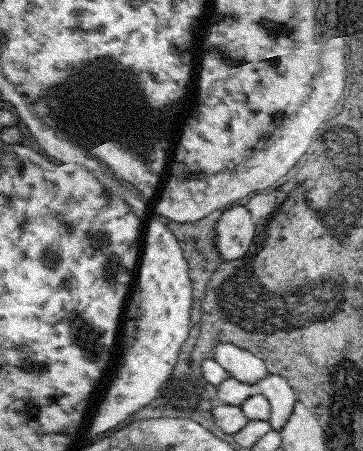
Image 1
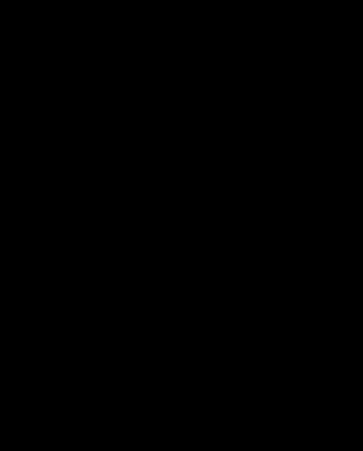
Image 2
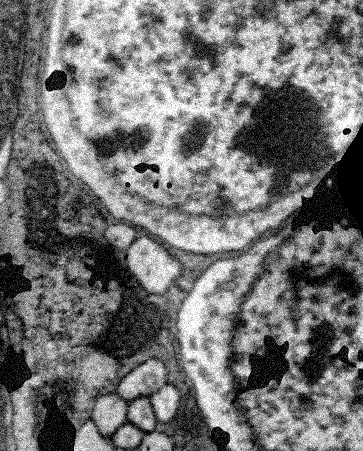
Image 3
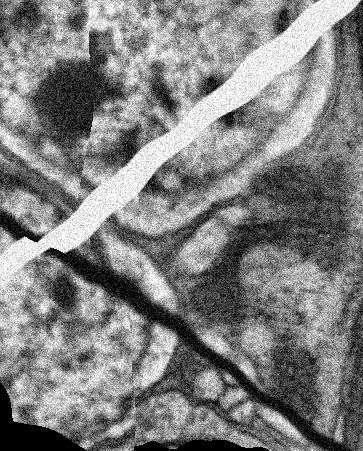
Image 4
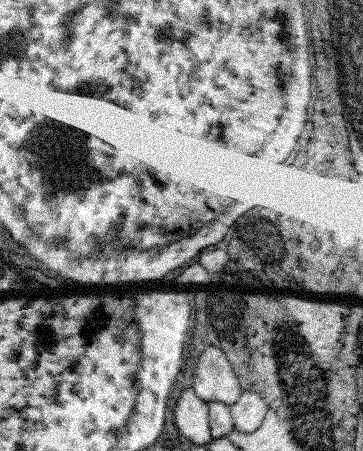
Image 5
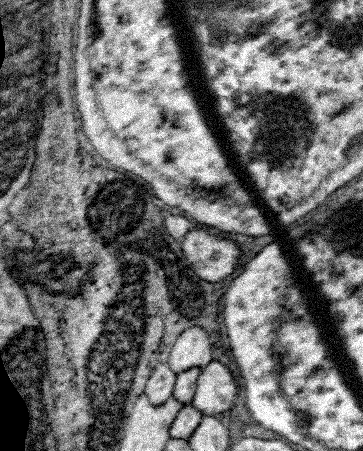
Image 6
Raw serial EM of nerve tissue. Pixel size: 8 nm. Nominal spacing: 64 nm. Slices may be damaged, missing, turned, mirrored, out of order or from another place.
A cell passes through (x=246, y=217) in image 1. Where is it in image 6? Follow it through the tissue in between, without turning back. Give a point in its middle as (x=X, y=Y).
(x=214, y=260)

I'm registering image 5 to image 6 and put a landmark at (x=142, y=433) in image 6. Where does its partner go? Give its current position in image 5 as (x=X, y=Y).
(x=267, y=446)

